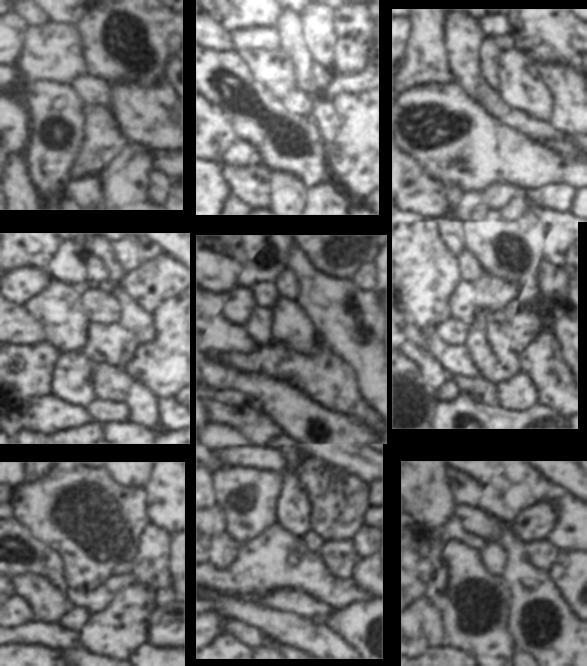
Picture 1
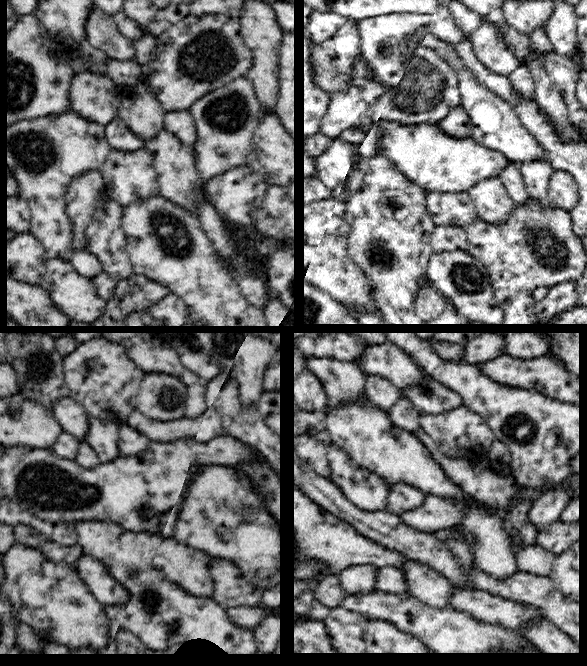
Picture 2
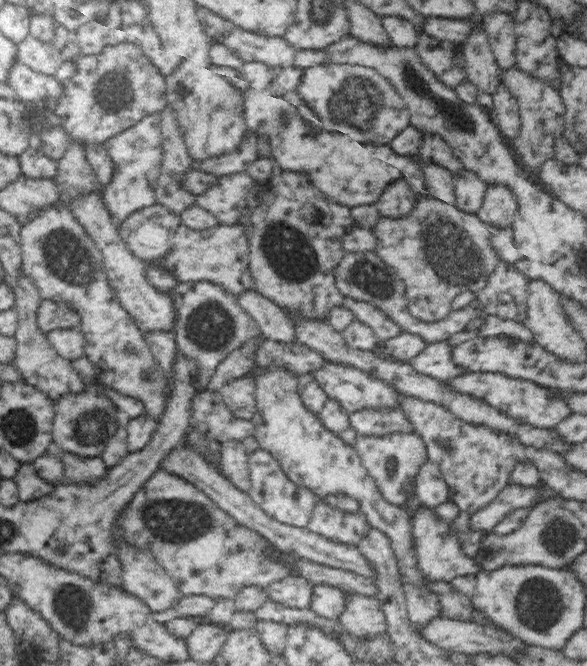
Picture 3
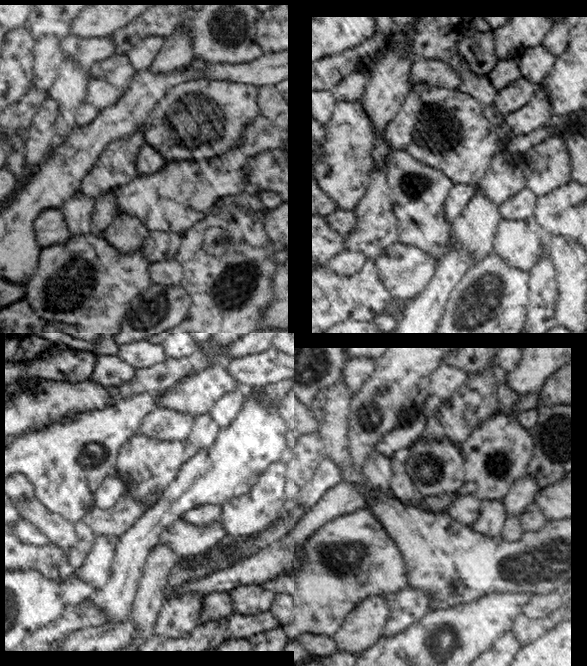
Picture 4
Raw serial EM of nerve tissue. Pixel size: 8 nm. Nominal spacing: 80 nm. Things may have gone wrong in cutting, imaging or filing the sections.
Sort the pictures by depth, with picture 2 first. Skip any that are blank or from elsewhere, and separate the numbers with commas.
2, 4, 3, 1

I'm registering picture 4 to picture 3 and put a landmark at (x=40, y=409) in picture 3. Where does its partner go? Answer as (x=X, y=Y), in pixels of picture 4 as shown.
(x=473, y=447)

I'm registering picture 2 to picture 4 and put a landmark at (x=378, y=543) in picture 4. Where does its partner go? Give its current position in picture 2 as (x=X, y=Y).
(x=210, y=499)

